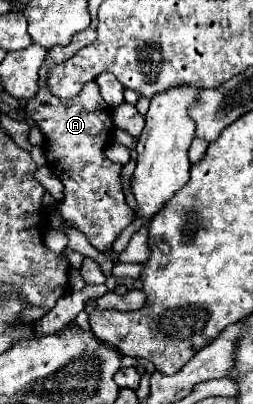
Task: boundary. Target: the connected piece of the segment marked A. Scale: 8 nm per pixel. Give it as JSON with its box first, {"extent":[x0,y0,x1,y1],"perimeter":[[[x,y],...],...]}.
{"extent":[26,28,134,252],"perimeter":[[[86,28],[78,32],[68,46],[56,46],[48,52],[48,58],[40,68],[38,92],[26,104],[26,116],[32,118],[38,124],[40,132],[44,134],[46,140],[42,144],[42,152],[46,164],[54,172],[54,176],[60,178],[64,184],[64,198],[58,202],[56,208],[58,216],[68,226],[78,228],[98,252],[106,252],[112,248],[118,234],[134,220],[134,210],[126,204],[124,198],[122,164],[108,160],[104,154],[106,144],[110,144],[114,136],[112,108],[100,96],[96,82],[84,84],[80,94],[76,94],[76,98],[70,100],[52,98],[46,86],[48,70],[72,58],[72,54],[76,54],[80,48],[92,44],[94,38],[96,38],[96,30]]]}

